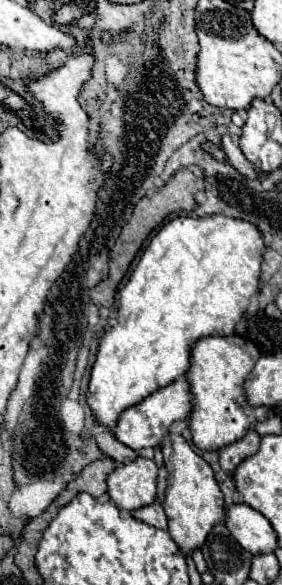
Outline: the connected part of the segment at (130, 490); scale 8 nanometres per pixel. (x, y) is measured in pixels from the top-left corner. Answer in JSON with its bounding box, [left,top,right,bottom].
[107,458,157,510]

